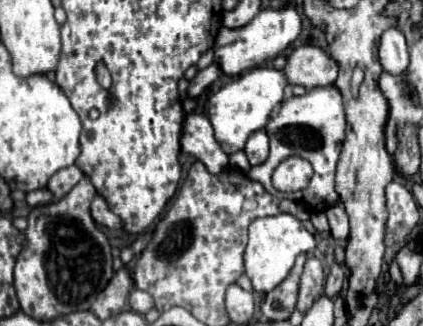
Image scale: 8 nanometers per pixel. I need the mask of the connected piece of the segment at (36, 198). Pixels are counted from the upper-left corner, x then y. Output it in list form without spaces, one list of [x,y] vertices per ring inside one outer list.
[[[37,189],[37,191],[31,191],[27,193],[27,203],[31,207],[39,207],[39,205],[47,205],[53,201],[53,195],[47,191],[47,189]]]

